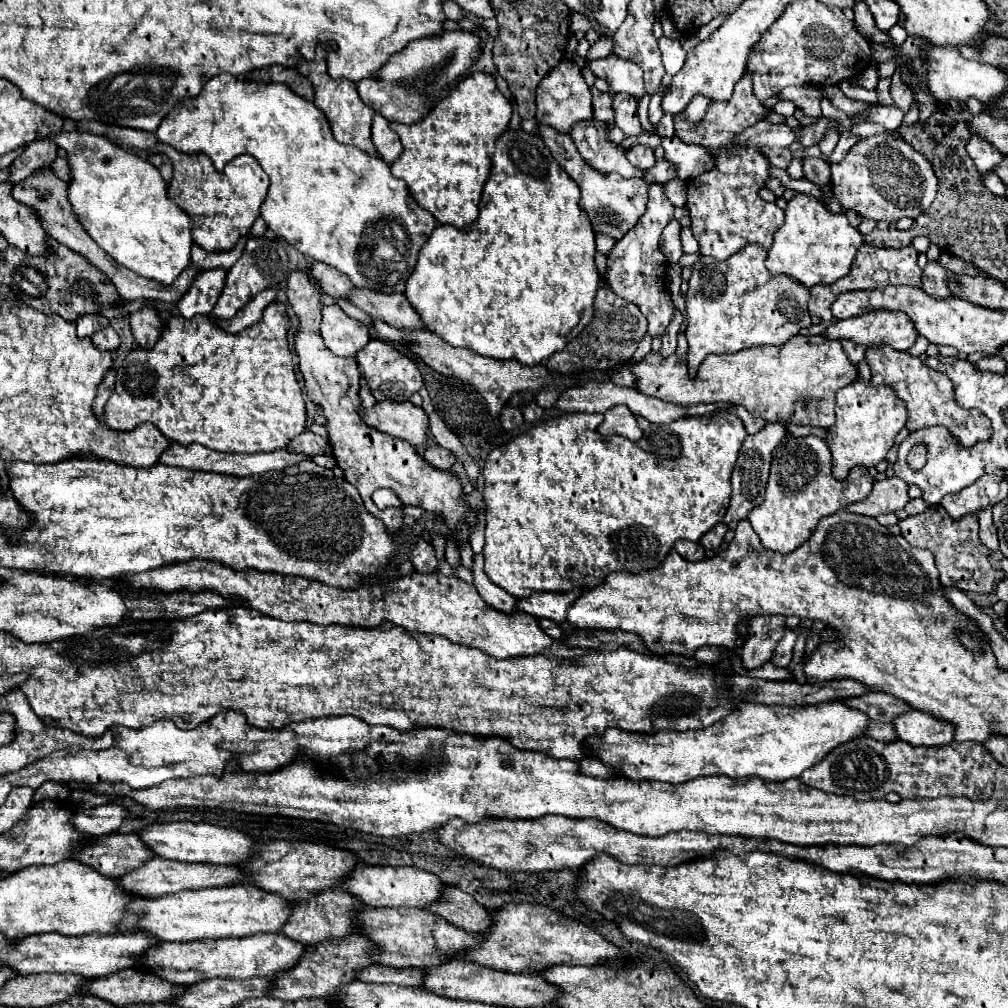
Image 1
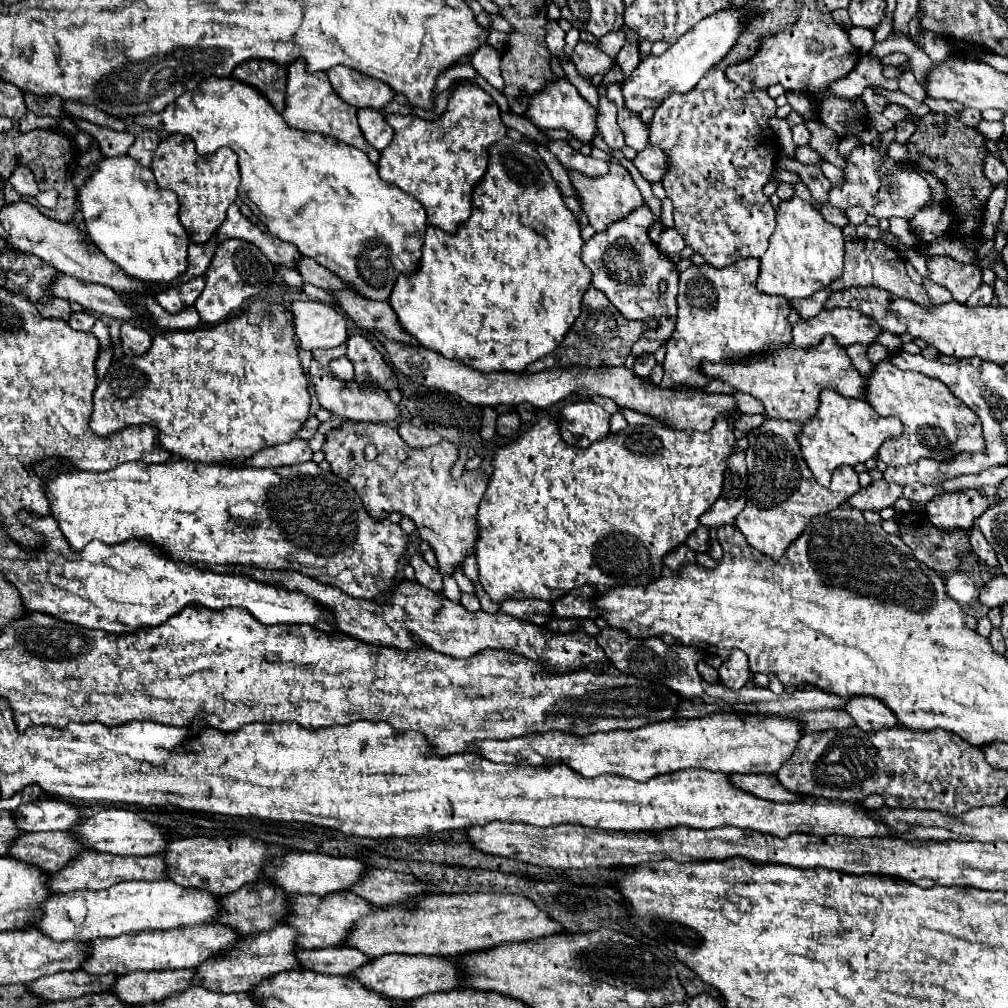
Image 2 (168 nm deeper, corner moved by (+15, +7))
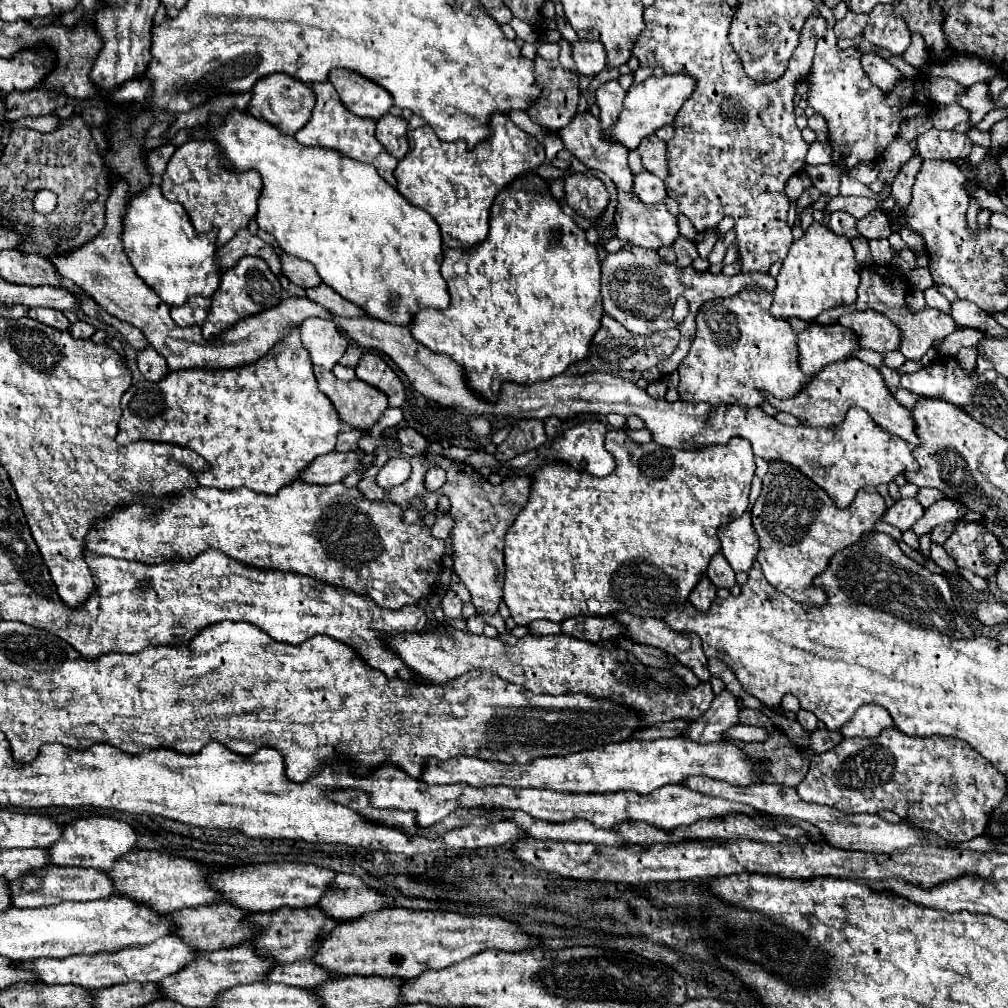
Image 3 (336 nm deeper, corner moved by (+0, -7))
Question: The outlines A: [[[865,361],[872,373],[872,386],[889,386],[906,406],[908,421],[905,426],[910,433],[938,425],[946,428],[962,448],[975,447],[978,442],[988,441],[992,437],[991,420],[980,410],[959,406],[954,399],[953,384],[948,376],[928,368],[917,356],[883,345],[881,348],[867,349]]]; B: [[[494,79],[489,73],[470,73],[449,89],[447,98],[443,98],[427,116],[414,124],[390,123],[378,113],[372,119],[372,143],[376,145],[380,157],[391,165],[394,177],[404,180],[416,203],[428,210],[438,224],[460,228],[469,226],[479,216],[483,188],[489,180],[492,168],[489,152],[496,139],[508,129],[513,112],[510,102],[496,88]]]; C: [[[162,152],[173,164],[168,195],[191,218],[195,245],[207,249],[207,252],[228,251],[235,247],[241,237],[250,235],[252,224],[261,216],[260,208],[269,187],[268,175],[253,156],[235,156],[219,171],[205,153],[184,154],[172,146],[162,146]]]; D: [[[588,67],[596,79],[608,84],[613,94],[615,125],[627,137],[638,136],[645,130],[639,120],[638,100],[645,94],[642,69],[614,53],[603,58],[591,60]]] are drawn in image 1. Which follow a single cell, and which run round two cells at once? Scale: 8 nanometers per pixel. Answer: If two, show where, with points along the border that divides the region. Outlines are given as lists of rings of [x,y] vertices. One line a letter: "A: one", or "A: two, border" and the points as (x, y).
A: one
B: two, border (391, 123), (389, 127), (398, 136), (403, 147), (400, 155), (391, 165)
C: one
D: two, border (613, 94), (631, 94), (637, 100)

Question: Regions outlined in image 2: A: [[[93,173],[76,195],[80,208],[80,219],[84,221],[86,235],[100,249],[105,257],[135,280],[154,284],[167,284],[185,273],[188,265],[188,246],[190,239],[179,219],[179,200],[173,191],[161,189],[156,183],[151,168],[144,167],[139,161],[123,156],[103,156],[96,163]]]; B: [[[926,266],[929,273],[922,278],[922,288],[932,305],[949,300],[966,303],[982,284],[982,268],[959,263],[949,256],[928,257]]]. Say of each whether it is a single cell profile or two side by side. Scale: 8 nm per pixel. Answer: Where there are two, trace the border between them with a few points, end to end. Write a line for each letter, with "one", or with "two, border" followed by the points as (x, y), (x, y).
A: one
B: two, border (928, 277), (940, 284), (953, 299)

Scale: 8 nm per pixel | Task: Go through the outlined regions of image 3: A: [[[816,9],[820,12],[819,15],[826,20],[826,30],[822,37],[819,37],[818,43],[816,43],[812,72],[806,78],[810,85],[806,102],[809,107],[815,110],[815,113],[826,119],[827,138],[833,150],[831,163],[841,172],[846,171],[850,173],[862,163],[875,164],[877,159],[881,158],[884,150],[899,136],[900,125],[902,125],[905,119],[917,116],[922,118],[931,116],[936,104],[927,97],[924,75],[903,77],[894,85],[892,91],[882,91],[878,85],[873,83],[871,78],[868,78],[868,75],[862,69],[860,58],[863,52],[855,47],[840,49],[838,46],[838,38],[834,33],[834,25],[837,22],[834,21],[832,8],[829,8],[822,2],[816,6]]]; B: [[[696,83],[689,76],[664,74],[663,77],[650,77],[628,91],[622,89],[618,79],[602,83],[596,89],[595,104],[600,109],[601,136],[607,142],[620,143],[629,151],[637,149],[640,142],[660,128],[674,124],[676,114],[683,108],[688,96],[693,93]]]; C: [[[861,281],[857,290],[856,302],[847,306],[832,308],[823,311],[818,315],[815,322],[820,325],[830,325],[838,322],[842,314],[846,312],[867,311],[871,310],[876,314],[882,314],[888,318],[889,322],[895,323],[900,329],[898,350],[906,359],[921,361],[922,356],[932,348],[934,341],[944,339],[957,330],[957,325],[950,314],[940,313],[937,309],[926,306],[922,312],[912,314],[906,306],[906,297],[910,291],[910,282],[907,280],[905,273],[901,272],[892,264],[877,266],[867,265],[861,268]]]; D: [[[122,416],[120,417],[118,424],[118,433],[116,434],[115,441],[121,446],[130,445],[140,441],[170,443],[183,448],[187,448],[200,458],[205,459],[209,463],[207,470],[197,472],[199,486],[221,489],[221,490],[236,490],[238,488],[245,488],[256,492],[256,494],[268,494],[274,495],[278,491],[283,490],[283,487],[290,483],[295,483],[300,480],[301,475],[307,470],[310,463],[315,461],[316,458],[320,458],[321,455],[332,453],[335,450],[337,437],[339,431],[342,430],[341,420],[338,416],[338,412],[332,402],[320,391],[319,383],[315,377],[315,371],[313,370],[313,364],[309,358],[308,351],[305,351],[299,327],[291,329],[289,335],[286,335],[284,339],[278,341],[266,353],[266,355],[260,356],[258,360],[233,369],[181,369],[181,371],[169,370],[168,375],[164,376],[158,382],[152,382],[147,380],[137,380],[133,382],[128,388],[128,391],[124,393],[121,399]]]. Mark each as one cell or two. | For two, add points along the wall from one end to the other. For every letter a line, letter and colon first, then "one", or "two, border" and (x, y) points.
A: one
B: two, border (627, 91), (615, 121), (603, 129)
C: one
D: one

